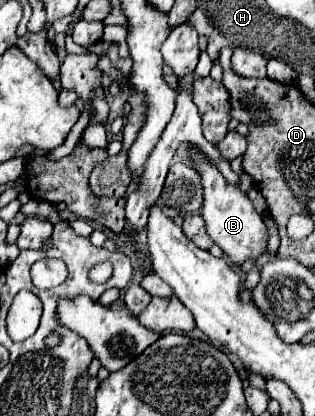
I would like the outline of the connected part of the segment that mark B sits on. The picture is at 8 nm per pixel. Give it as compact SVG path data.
M194 155L194 161L202 175L202 185L204 185L202 217L206 221L206 229L212 241L228 255L228 259L234 265L242 265L248 259L258 259L260 255L264 255L268 251L268 231L262 217L256 213L252 201L238 187L232 187L222 177L222 173L216 167L208 165L202 157Z

